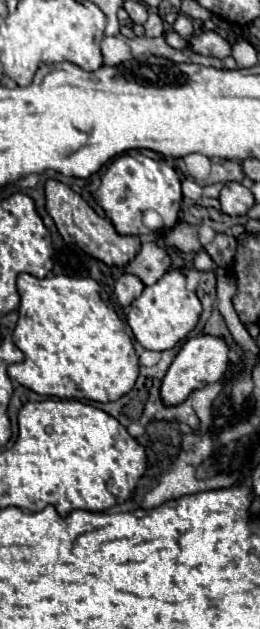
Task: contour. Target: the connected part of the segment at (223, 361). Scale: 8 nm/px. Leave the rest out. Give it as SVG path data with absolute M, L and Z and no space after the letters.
M200 335L200 337L192 337L188 339L182 349L178 351L178 355L174 357L170 369L166 371L164 379L162 379L162 387L160 387L160 397L162 403L166 407L174 407L186 401L186 397L196 391L202 389L210 383L216 383L222 379L222 375L228 369L228 345L220 339L220 337L212 337L212 335Z

